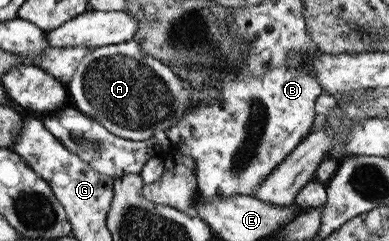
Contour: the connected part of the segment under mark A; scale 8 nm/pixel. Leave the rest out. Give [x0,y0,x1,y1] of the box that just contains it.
[66,39,222,141]

